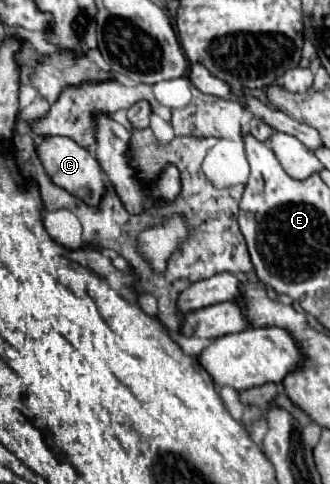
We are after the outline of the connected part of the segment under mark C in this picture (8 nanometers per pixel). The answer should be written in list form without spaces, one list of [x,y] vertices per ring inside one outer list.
[[[47,137],[37,147],[39,147],[39,159],[55,185],[59,185],[59,187],[67,189],[71,195],[83,199],[89,207],[99,207],[103,195],[107,193],[103,169],[85,147],[73,143],[73,139],[69,139],[69,137]]]

